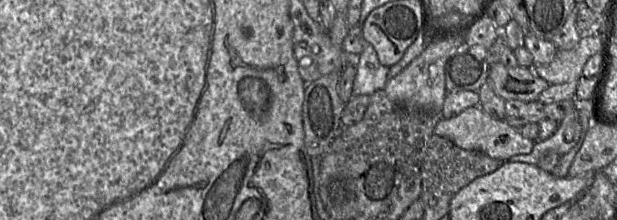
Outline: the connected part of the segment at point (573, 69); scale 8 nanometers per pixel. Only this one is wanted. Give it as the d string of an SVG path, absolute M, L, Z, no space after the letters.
M587 35L570 50L558 49L549 64L533 66L533 71L550 85L578 80L587 60L599 52L600 46L601 36Z

